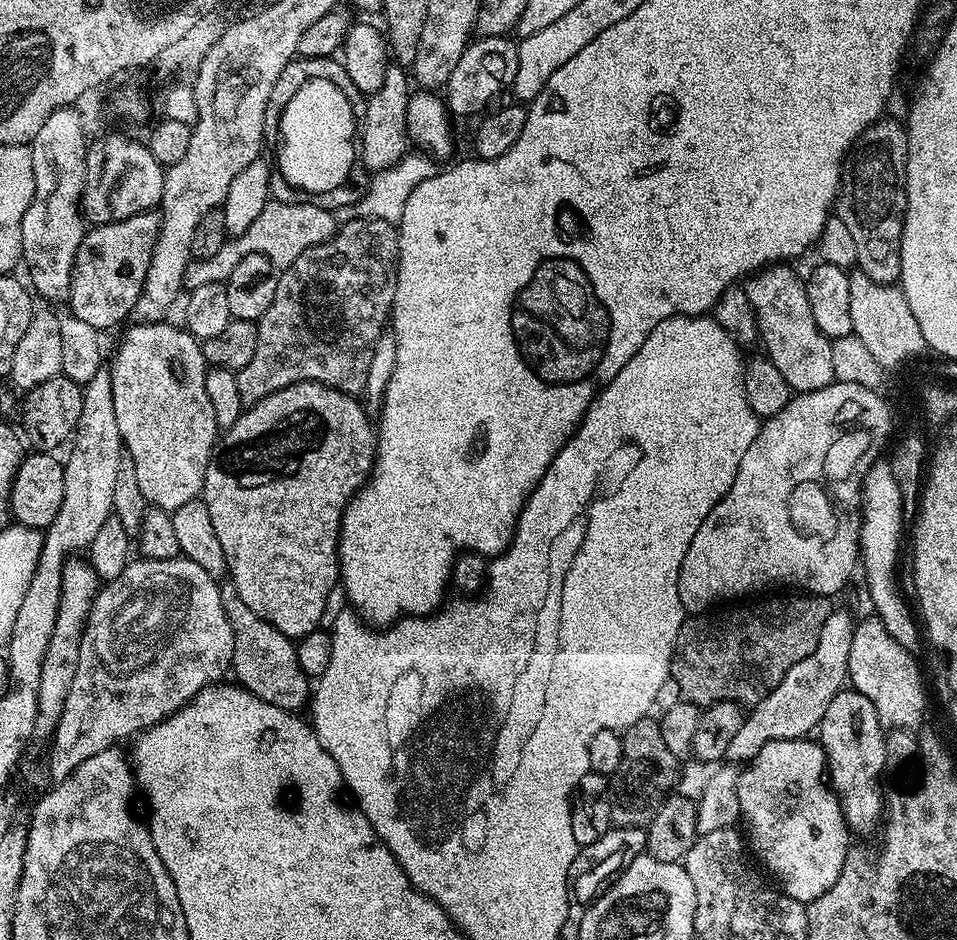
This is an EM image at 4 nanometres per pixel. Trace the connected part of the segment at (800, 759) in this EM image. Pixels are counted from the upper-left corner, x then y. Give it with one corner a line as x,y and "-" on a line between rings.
815,739
766,742
756,757
743,765
738,782
738,802
743,823
748,823
747,843
754,856
756,851
755,859
776,875
775,883
784,895
807,906
814,898
822,898
822,894
838,882
848,857
850,829
844,820
840,799
826,779
824,749

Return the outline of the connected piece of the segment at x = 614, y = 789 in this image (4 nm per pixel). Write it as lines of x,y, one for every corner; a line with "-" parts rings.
656,718
639,720
627,728
622,736
622,750
622,762
610,784
611,823
618,828
644,828
675,789
672,787
680,776
682,764
674,758
674,754
670,754
670,750
666,750
660,721

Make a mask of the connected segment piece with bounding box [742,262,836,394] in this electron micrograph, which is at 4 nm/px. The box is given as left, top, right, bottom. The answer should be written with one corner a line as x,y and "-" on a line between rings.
781,262
747,277
742,287
760,326
759,341
769,360
778,366
782,378
792,388
793,393
813,392
830,386
835,380
832,341
814,322
810,314
810,298
805,281
796,277
796,272
787,263

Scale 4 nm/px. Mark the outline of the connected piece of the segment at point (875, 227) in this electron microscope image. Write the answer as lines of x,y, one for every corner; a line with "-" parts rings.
881,118
856,139
847,158
844,172
840,175
840,194
834,205
835,215
846,222
850,238
858,250
856,259
859,271
864,272
876,283
895,285
902,270
902,230
904,211
908,209
908,130
903,123

